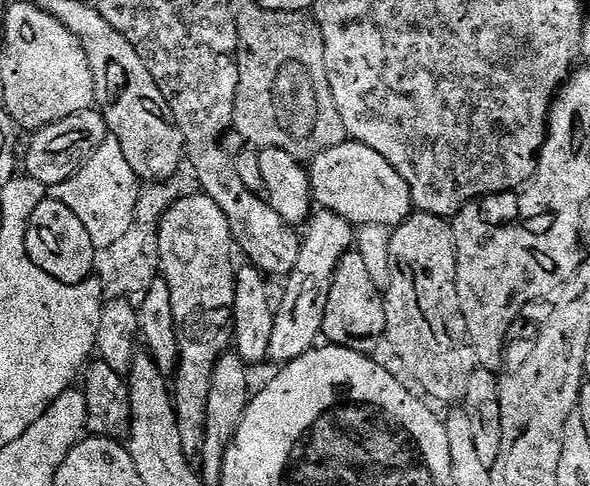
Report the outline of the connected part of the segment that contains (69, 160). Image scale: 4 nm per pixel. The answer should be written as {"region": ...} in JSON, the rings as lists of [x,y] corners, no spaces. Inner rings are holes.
{"region":[[[98,109],[82,110],[73,116],[65,116],[65,120],[57,120],[30,135],[31,143],[27,146],[27,155],[22,155],[21,162],[27,165],[26,177],[41,180],[48,188],[69,180],[81,167],[91,159],[91,154],[101,148],[101,144],[109,137],[107,121]]]}

